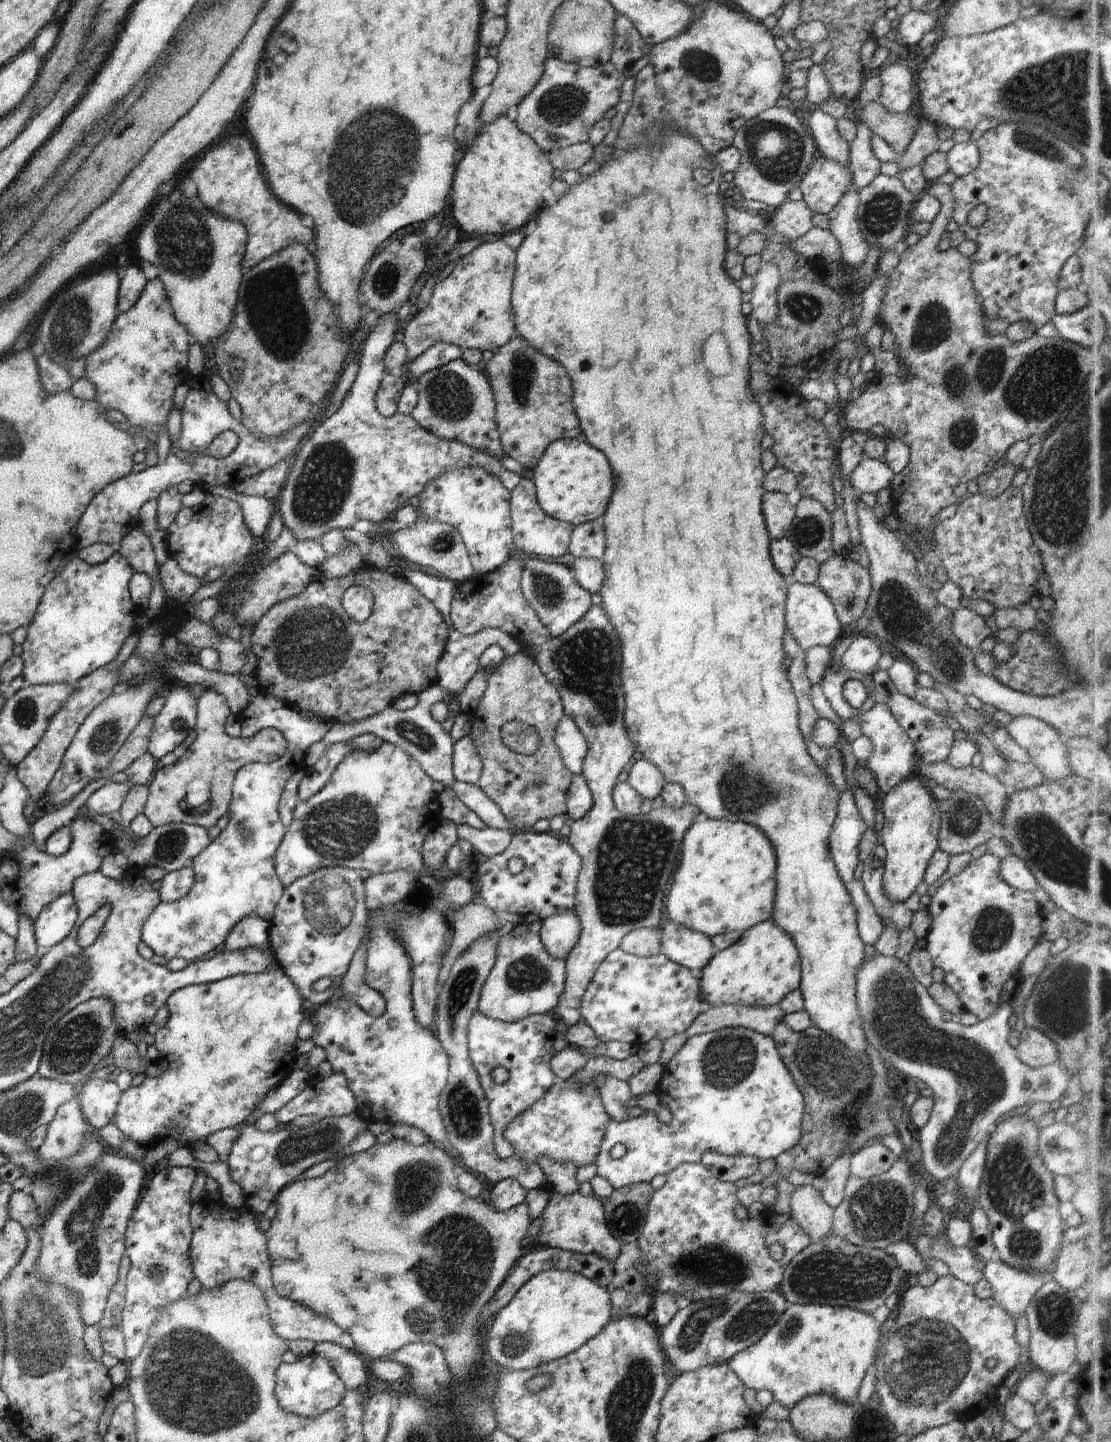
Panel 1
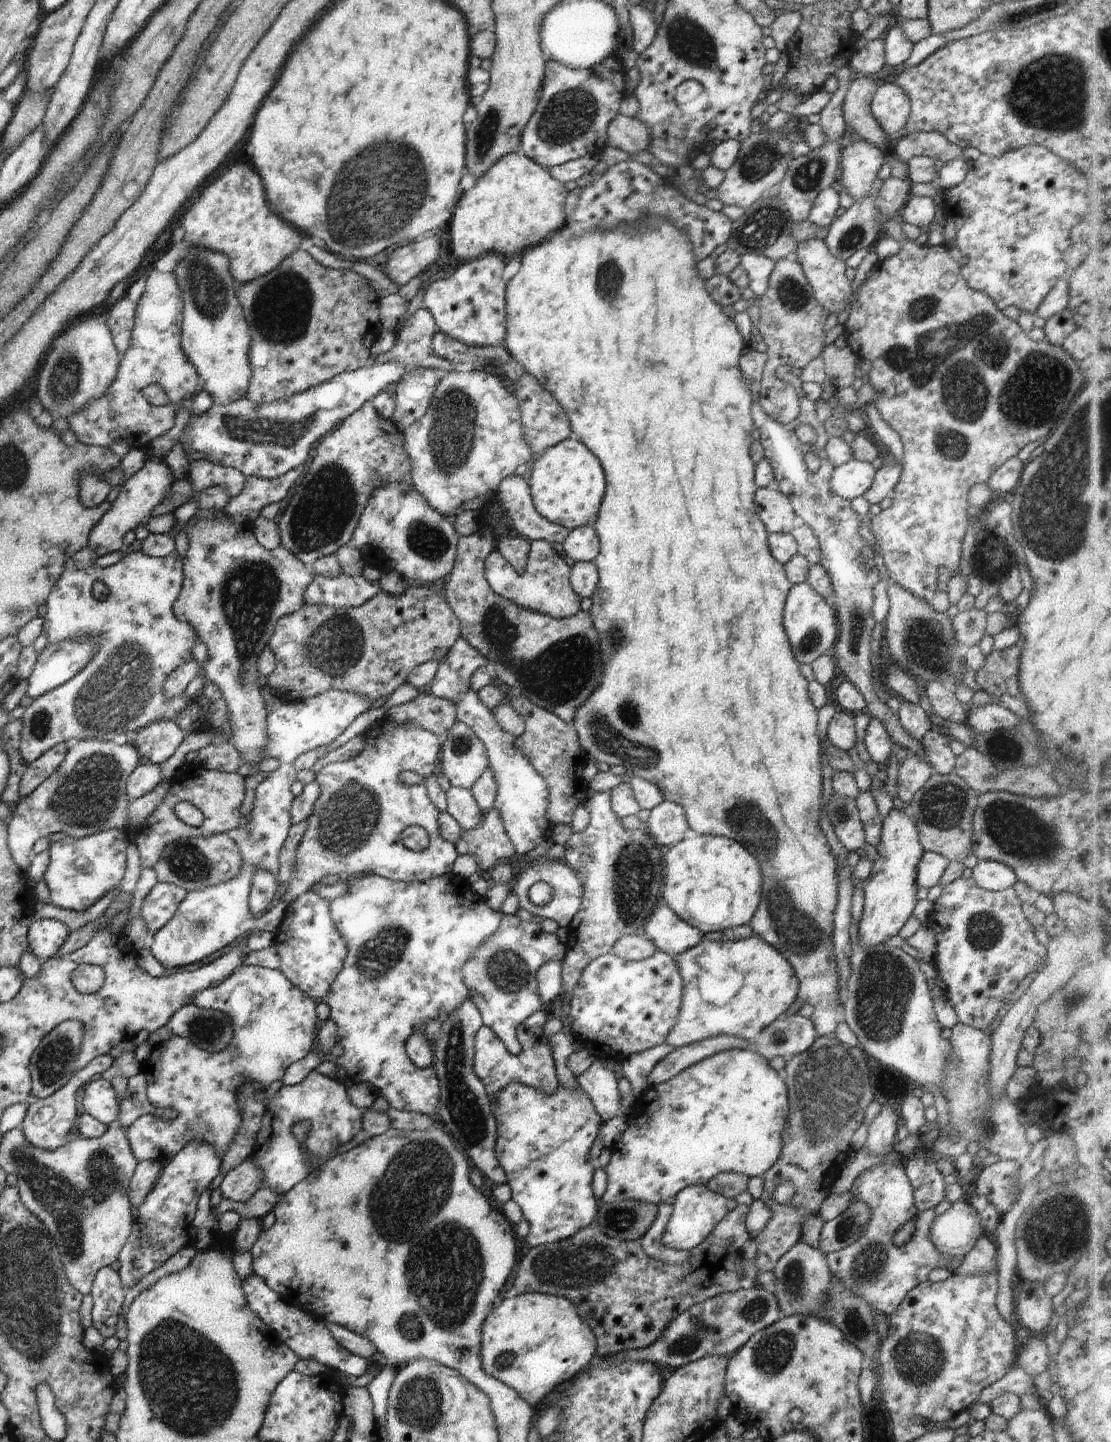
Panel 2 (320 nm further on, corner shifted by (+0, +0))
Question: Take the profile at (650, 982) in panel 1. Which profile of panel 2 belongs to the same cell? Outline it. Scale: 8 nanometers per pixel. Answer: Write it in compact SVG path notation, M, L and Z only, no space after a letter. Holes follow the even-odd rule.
M658 950L641 961L625 961L611 952L606 953L584 968L579 983L572 991L569 1008L571 1034L575 1042L586 1048L595 1058L614 1059L621 1063L630 1055L664 1044L668 1033L676 1024L683 986L675 960L664 951Z

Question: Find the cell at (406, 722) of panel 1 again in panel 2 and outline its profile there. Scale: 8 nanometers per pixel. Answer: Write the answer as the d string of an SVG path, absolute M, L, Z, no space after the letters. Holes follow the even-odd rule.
M450 787L445 812L450 813L464 829L473 829L483 818L484 813L469 790Z

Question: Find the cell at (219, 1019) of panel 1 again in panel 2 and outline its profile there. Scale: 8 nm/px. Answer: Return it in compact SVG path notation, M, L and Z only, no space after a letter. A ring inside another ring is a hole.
M240 965L232 974L215 987L197 992L192 1004L203 1009L216 1009L227 1014L232 1021L233 1039L228 1048L219 1053L209 1053L193 1045L184 1037L172 1037L152 1049L150 1058L140 1063L140 1071L147 1080L147 1099L156 1109L170 1109L176 1114L172 1120L163 1119L156 1113L143 1114L125 1131L134 1156L138 1162L162 1161L174 1156L192 1139L200 1139L223 1158L233 1136L240 1126L240 1109L236 1102L236 1091L240 1083L252 1081L266 1090L272 1082L281 1080L286 1069L301 1061L313 1048L316 1037L315 1022L319 1020L315 1011L314 1000L296 988L280 972L280 969Z

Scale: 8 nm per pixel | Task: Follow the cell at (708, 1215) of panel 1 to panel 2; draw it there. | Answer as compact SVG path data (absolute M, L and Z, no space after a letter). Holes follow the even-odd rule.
M692 1185L684 1188L676 1196L672 1204L673 1213L662 1234L662 1242L674 1250L690 1250L704 1242L712 1229L734 1207L738 1206L736 1199L729 1199L720 1193L711 1191L706 1185Z

